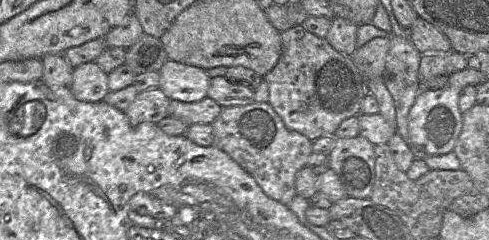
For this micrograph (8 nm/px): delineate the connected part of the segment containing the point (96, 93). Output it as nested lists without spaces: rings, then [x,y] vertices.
[[[96,62],[82,64],[74,68],[69,88],[79,101],[100,102],[109,92],[108,74]]]

